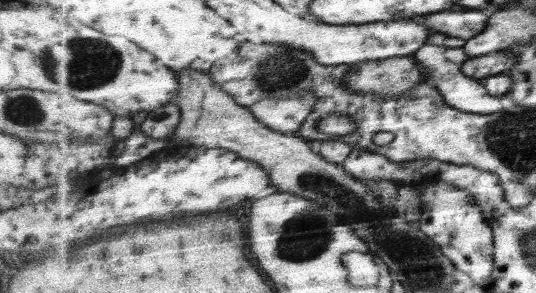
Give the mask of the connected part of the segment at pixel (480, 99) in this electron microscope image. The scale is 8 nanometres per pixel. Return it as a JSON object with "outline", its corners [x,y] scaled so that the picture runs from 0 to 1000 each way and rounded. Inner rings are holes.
{"outline":[[[797,147],[774,191],[776,212],[784,212],[791,239],[799,239],[802,276],[819,294],[838,362],[879,389],[918,392],[940,379],[937,331],[914,321],[899,270],[866,253],[866,222],[871,218],[873,201],[881,198],[868,164],[832,164],[832,157],[810,157],[806,147]]]}

